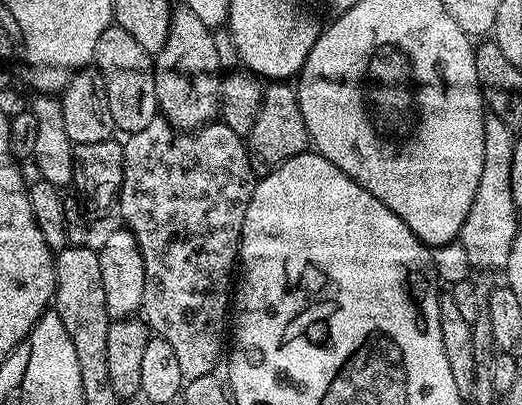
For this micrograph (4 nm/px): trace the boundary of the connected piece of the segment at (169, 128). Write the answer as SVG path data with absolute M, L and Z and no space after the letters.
M156 117L153 121L149 121L149 125L145 125L145 129L127 135L123 143L123 184L119 190L117 212L119 211L120 217L127 222L124 224L133 233L137 245L141 249L141 257L145 261L145 293L143 294L141 318L158 338L169 341L173 354L179 362L184 380L190 381L205 377L216 370L215 366L218 363L220 366L221 356L225 351L225 336L229 331L229 308L233 303L233 276L237 271L239 242L243 232L245 213L249 209L249 201L255 192L256 182L257 176L249 165L244 136L233 133L233 129L229 129L229 125L225 125L221 121L209 122L204 127L196 127L194 131L181 131L169 120Z

